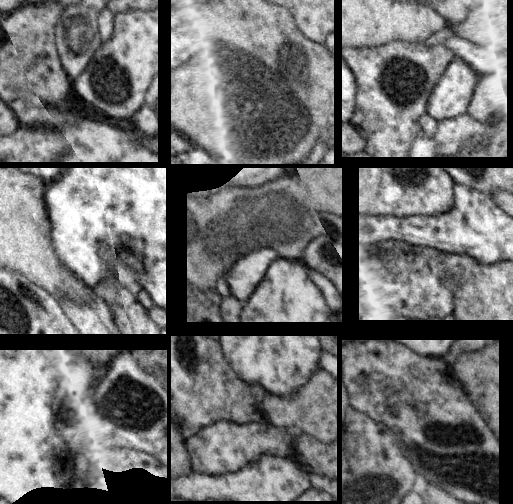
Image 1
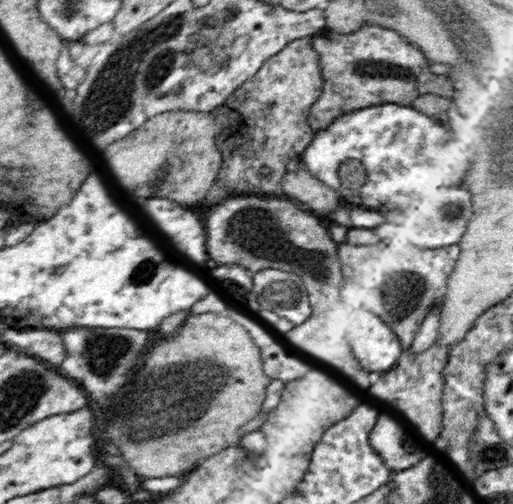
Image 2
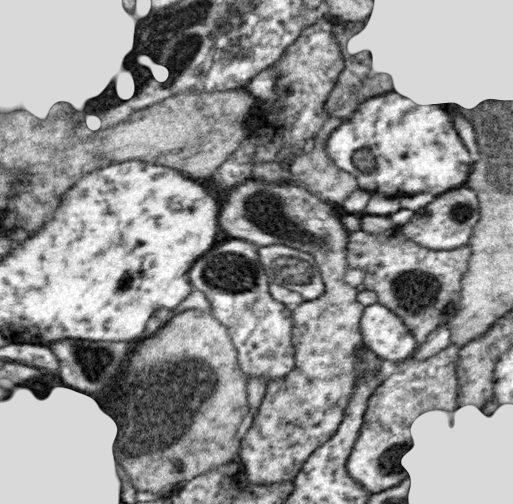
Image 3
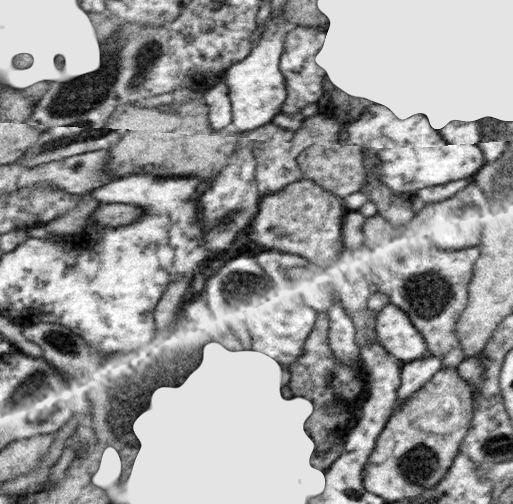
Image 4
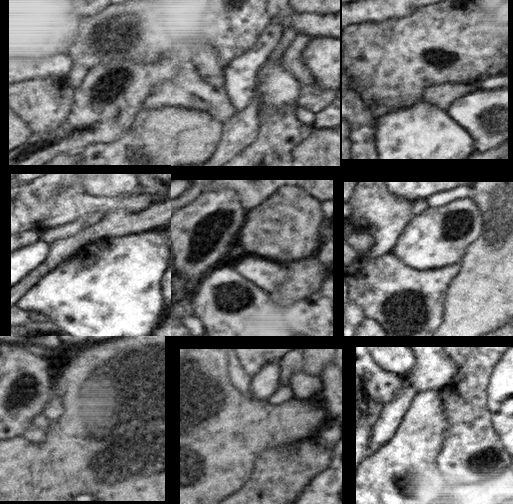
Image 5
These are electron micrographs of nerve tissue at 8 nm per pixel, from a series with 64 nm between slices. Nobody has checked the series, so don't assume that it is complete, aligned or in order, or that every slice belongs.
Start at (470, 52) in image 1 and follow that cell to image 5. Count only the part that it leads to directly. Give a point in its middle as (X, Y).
(390, 419)

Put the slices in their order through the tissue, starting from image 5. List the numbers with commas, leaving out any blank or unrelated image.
5, 4, 1, 3, 2

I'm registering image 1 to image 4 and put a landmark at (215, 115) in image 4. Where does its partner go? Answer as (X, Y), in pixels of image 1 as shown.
(469, 349)

